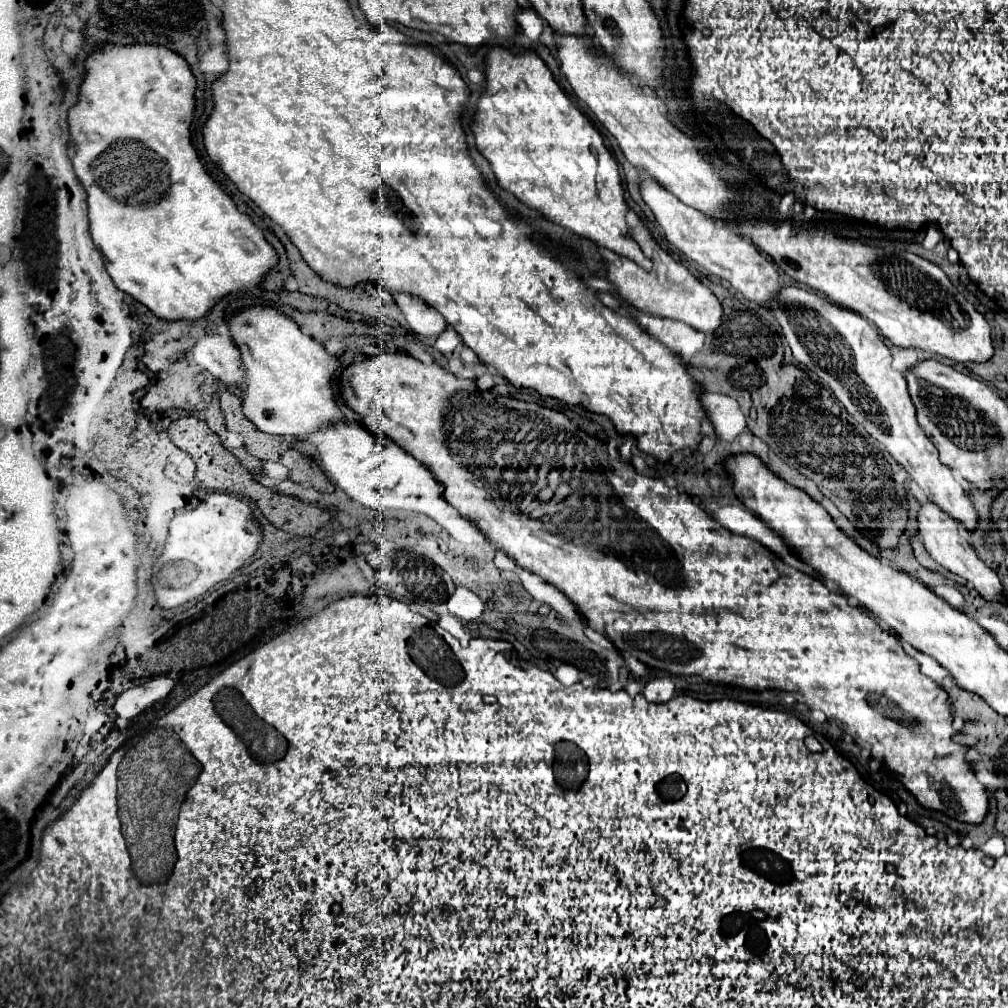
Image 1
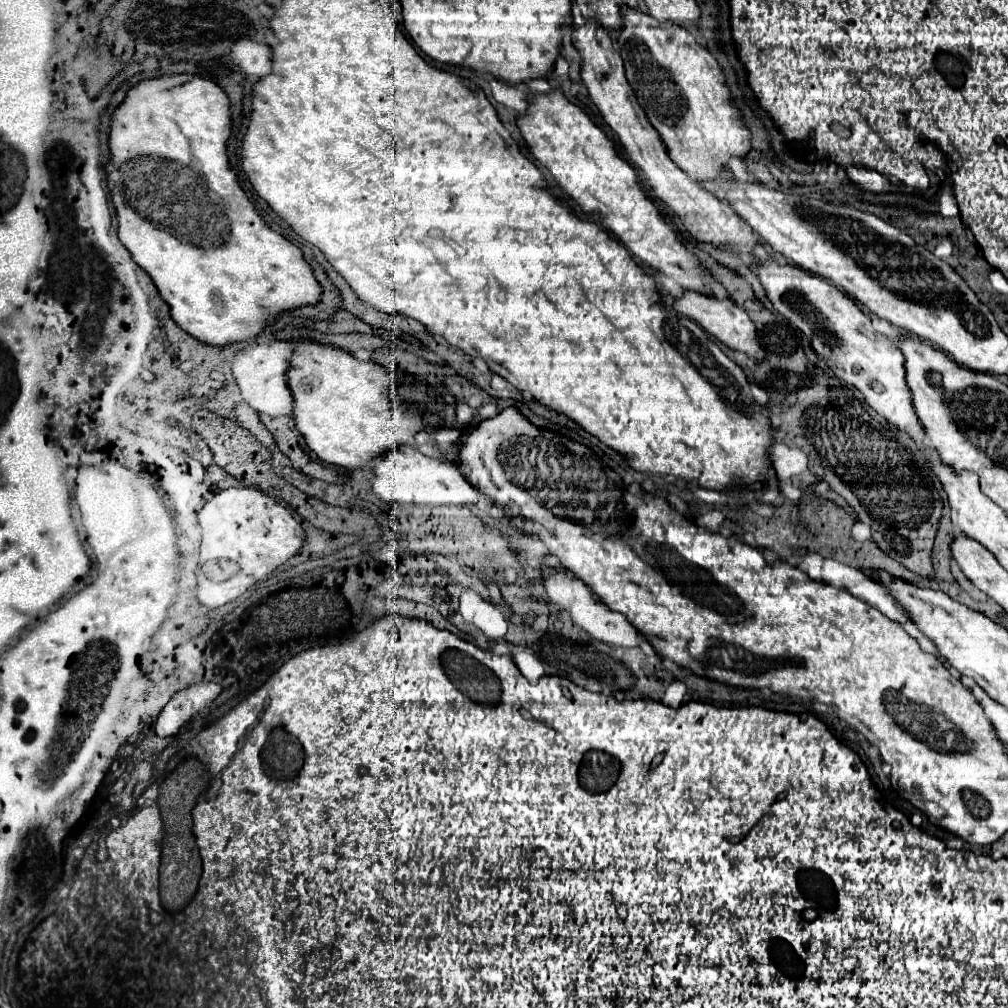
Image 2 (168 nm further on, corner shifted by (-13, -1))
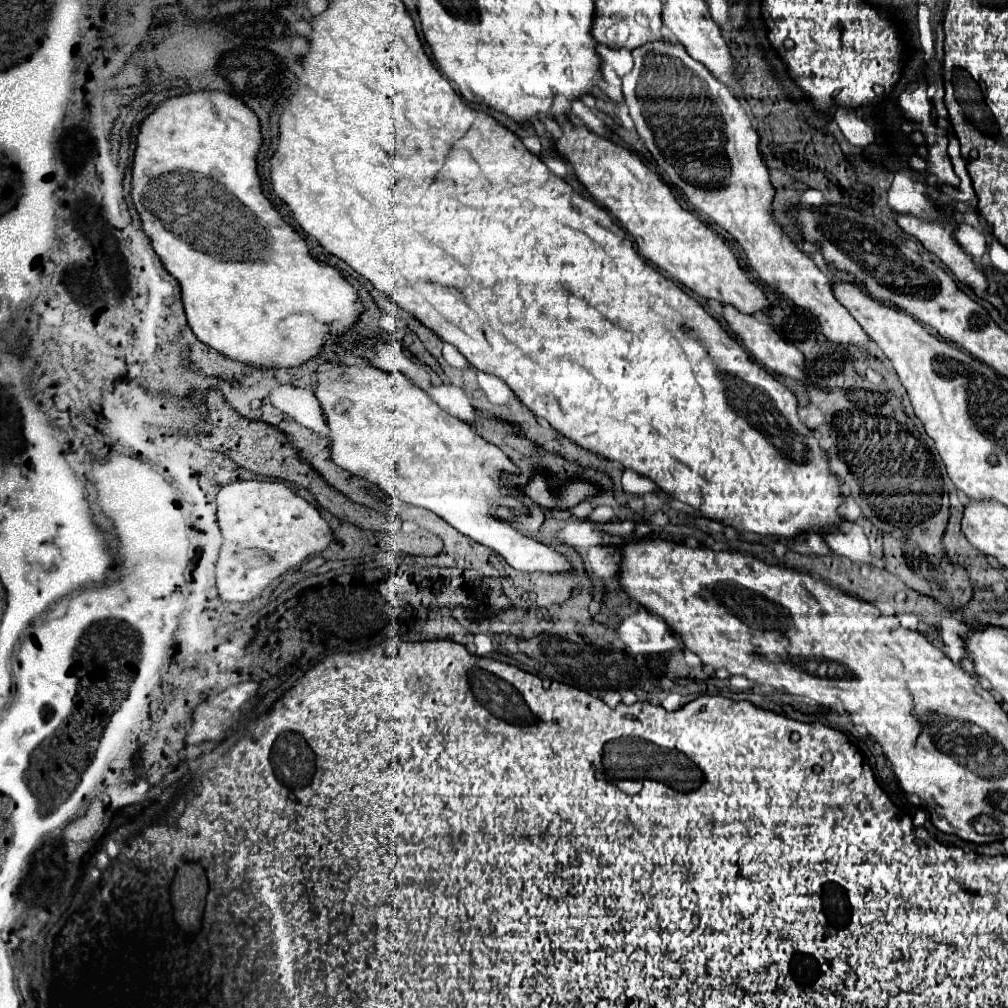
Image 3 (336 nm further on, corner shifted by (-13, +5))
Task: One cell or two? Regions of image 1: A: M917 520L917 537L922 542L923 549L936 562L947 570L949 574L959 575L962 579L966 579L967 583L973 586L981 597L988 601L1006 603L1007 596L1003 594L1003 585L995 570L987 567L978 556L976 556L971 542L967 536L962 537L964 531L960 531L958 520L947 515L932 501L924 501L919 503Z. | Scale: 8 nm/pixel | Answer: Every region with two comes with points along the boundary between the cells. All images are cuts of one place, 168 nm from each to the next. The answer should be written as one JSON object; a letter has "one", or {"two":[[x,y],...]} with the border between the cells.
{"A":"one"}

